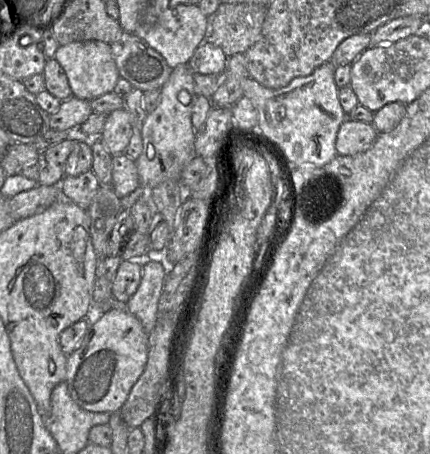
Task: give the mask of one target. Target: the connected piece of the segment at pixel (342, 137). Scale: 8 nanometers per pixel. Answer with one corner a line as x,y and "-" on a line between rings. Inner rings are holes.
347,114
337,134
337,153
349,156
364,152
373,145
378,134
372,123
349,119

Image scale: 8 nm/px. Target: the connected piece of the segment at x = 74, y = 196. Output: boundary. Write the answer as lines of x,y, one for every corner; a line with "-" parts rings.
92,170
78,176
64,176
58,184
62,198
87,210
99,188
99,181

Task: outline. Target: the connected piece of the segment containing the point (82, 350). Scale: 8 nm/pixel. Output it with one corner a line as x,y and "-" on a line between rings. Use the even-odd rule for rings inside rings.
124,305
113,307
90,324
77,348
67,357
65,382
72,399
86,411
118,412
145,369
148,335

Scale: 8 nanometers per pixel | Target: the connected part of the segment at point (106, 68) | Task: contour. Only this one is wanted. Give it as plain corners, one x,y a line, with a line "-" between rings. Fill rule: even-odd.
102,41
71,42
61,45
56,50
54,59
63,68
72,95
79,99
91,101
112,92
120,78
110,44

